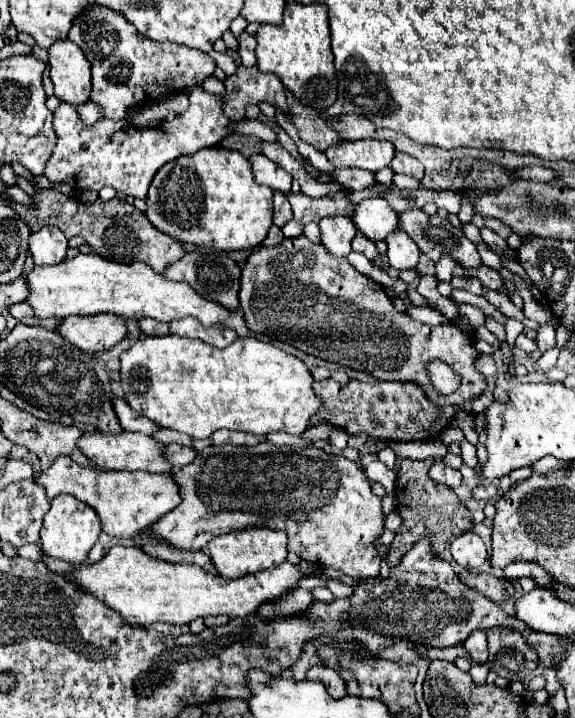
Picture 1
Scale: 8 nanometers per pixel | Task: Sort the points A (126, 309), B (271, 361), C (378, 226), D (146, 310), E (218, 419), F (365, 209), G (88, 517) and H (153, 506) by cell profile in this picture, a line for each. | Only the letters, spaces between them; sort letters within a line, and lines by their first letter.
A D
B E
C F
G
H

